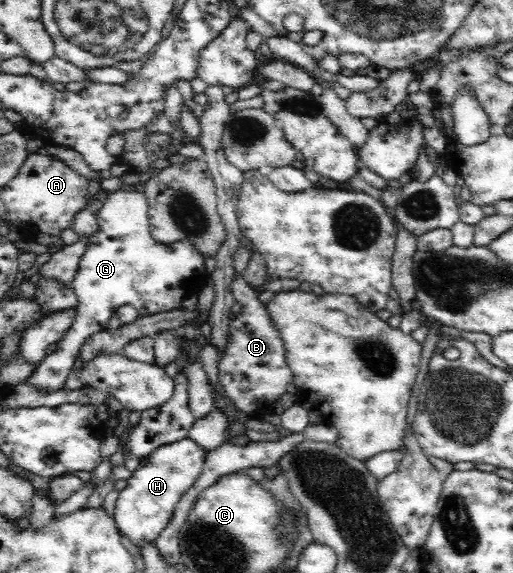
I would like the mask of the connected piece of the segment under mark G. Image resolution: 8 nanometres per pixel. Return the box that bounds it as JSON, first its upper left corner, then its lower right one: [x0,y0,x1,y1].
[25,187,209,389]

